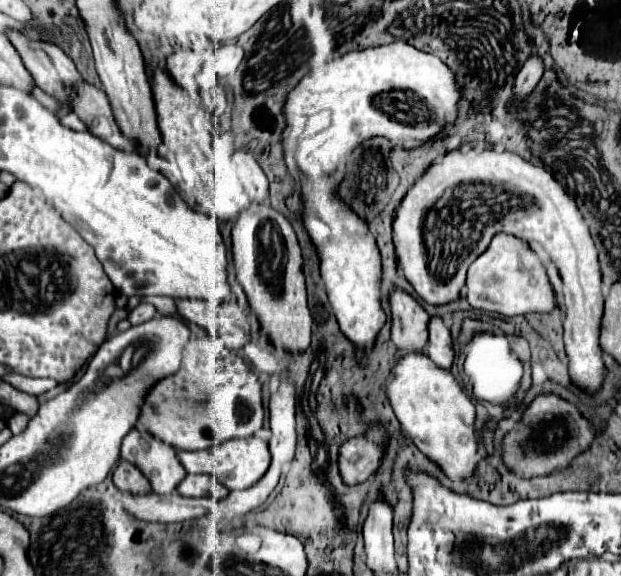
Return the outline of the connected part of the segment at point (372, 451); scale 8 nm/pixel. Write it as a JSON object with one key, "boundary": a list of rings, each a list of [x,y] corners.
{"boundary":[[[371,427],[365,437],[347,439],[339,449],[339,473],[345,485],[363,483],[379,465],[383,453],[383,431]]]}

